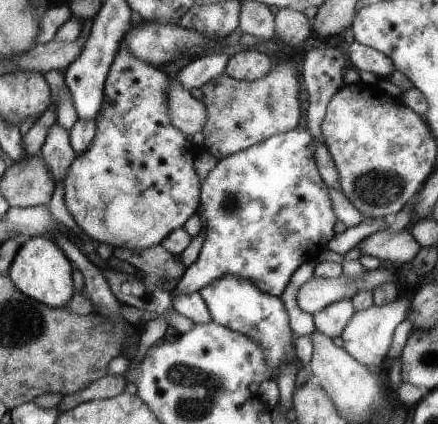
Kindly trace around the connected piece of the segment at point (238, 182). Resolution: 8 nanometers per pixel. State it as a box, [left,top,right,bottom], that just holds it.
[171,127,338,299]

